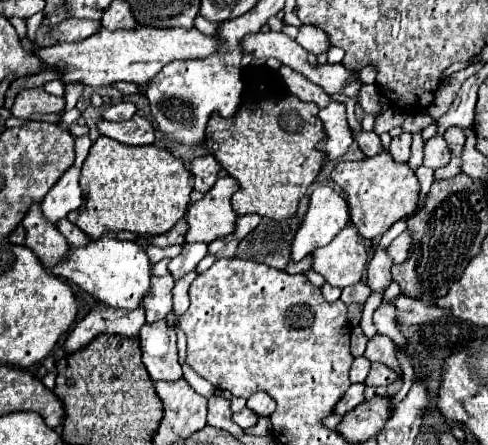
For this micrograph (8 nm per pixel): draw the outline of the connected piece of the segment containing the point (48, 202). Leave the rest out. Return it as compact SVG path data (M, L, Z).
M72 164L66 174L50 188L46 198L42 200L42 212L44 218L52 224L56 224L60 218L68 216L68 212L78 210L82 204L82 188L78 184L80 178L80 168Z

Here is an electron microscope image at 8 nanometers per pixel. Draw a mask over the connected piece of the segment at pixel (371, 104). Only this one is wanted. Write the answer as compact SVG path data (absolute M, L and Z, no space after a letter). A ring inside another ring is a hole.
M376 84L363 85L358 95L358 103L367 114L380 115L383 110L379 102L380 92Z

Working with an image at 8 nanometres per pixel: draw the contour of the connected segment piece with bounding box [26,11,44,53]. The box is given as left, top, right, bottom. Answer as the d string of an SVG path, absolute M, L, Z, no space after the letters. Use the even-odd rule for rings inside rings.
M43 11L36 13L34 16L26 20L27 25L27 35L33 45L35 53L40 49L39 46L36 44L35 37L36 37L36 30L39 28L39 25L42 23L44 19Z

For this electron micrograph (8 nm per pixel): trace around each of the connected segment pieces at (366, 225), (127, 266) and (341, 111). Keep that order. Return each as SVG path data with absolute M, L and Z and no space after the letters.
M388 152L364 158L360 162L340 160L332 170L332 180L344 190L350 206L350 222L358 228L362 238L376 238L388 232L388 228L400 218L412 214L418 204L420 182L408 164L398 164Z
M106 232L98 240L80 248L68 248L66 256L50 270L56 278L64 278L72 286L90 294L96 302L112 308L134 310L140 306L150 290L150 260L148 254L136 242L118 240L114 232Z
M330 102L330 106L322 108L318 116L324 122L326 138L322 142L318 142L316 148L326 154L328 162L342 158L352 144L352 134L350 134L350 126L346 120L344 104Z

